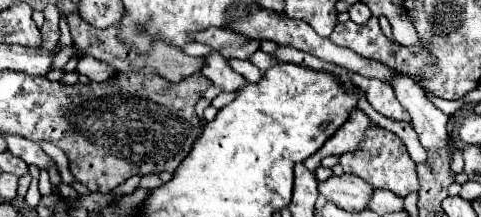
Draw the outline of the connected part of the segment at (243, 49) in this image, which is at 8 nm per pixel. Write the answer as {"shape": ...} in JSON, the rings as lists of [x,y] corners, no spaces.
{"shape":[[[211,28],[203,30],[193,36],[195,42],[209,44],[213,46],[221,56],[229,58],[239,58],[239,60],[249,60],[253,52],[259,50],[261,42],[255,42],[253,38],[247,38],[239,32],[233,32],[229,28]]]}

